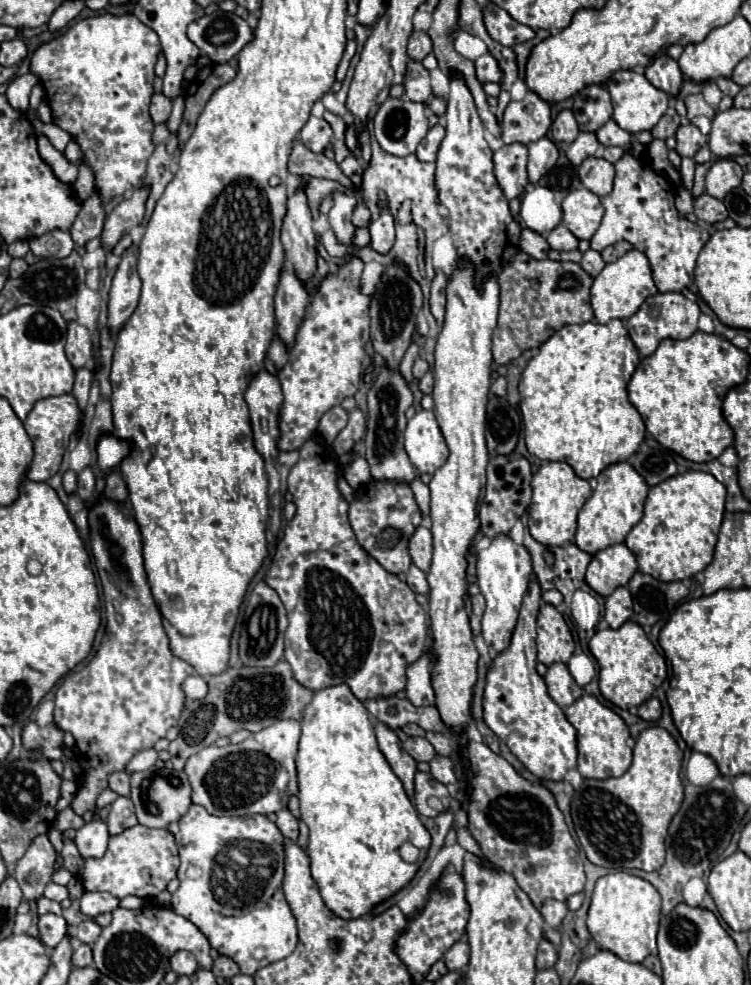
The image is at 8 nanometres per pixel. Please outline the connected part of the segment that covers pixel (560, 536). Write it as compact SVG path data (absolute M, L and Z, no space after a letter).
M546 462L534 474L532 488L534 494L532 494L530 518L528 518L528 528L532 538L542 542L544 546L562 546L566 542L572 542L576 534L576 516L592 494L590 484L578 478L566 462Z

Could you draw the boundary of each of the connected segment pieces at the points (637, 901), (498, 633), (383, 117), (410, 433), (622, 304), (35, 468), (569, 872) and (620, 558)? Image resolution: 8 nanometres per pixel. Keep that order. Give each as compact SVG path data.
M614 872L602 876L592 892L586 926L600 950L610 950L626 962L642 962L646 956L656 954L656 934L660 922L660 894L658 890L638 876Z
M496 536L488 550L478 552L478 586L486 598L486 612L482 618L482 636L488 648L494 654L502 654L506 646L510 646L510 634L514 634L514 626L518 622L518 610L522 604L522 596L528 588L528 580L532 574L530 554L524 546L514 544L508 536Z
M406 96L388 98L374 116L374 136L382 150L394 156L408 156L428 132L424 104L410 102Z
M430 410L416 412L416 416L408 420L404 434L406 434L406 452L410 454L410 460L418 468L418 472L432 474L446 462L448 448L438 428L434 412Z
M630 250L622 258L618 258L612 264L606 264L606 268L594 278L590 294L592 294L592 310L598 324L608 324L610 320L626 320L632 314L638 312L642 302L648 296L654 296L656 284L652 280L652 270L648 264L648 258L640 250Z
M72 394L52 396L52 398L44 398L44 400L36 402L34 410L24 420L24 428L30 436L30 440L34 442L34 460L32 460L30 470L26 474L30 480L46 482L50 476L54 476L58 472L64 450L70 442L70 436L78 428L78 420L80 420L80 408L78 408L78 402Z
M470 742L468 758L474 768L472 794L470 794L470 806L468 806L468 820L470 820L468 828L472 838L480 846L482 854L500 870L512 872L518 886L530 896L530 900L536 906L540 906L548 898L564 902L568 896L582 892L586 882L584 866L578 858L578 846L568 832L568 826L554 802L554 796L544 786L532 784L522 776L518 776L516 770L500 754L494 754L482 742Z
M614 544L592 556L586 572L586 582L594 592L606 598L618 586L626 586L636 570L636 558L626 548L626 544Z

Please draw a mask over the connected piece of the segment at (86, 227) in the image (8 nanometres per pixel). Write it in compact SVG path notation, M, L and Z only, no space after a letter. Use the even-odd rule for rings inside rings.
M94 192L84 204L82 204L82 210L70 230L72 234L72 240L78 244L78 246L84 246L88 240L92 238L98 238L100 232L102 232L102 226L104 226L104 220L106 220L106 212L104 212L104 206L102 206L102 198L98 192Z

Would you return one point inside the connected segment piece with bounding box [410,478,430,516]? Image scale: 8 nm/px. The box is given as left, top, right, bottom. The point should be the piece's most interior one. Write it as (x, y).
(421, 493)

